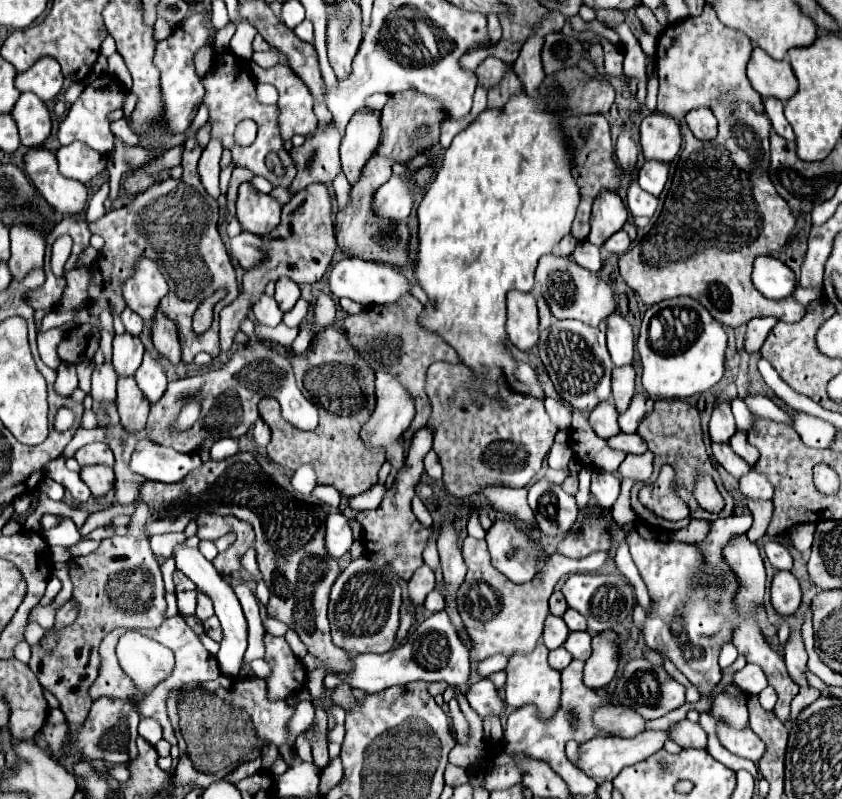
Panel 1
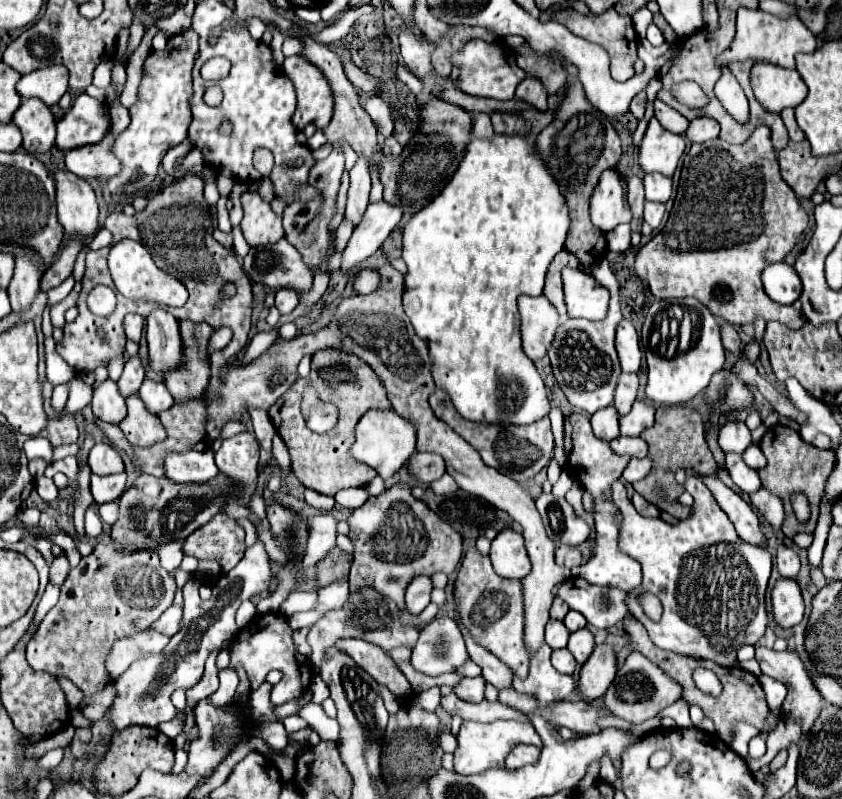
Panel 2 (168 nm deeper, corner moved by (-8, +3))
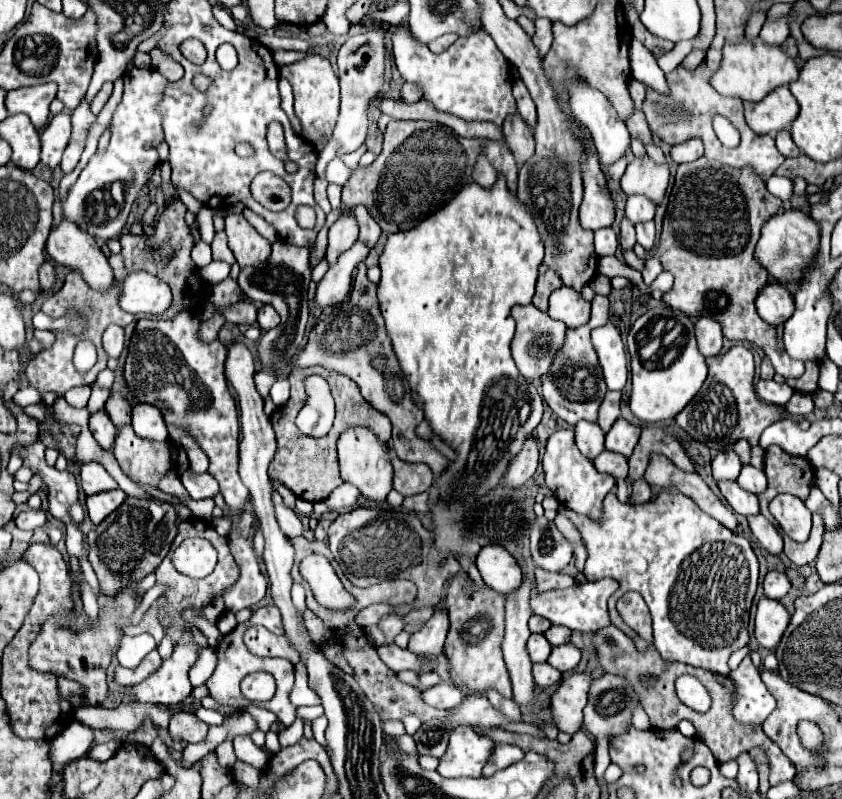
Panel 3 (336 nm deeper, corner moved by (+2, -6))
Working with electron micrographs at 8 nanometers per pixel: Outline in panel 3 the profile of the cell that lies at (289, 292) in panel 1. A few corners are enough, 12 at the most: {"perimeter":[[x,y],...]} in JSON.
{"perimeter":[[268,304],[258,310],[258,324],[270,330],[280,324],[280,316]]}

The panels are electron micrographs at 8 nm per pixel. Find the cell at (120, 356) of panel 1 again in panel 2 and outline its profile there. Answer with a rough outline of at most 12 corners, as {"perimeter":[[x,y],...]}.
{"perimeter":[[134,355],[118,379],[122,397],[138,393],[144,381],[144,367]]}

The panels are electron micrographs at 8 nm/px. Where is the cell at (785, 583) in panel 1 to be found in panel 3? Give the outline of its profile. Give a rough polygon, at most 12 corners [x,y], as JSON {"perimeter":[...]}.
{"perimeter":[[780,600],[758,602],[754,636],[776,648],[790,614]]}

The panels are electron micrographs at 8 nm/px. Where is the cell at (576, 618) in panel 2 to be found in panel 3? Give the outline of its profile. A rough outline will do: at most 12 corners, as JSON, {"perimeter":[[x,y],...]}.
{"perimeter":[[550,626],[544,634],[552,646],[570,642],[566,626]]}

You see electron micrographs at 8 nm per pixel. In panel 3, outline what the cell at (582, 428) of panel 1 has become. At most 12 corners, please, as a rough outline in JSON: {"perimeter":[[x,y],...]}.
{"perimeter":[[556,430],[542,458],[546,486],[580,516],[600,520],[616,486]]}

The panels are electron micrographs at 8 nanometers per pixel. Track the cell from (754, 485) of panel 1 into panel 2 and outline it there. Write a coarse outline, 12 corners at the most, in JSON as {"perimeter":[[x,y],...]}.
{"perimeter":[[768,489],[750,495],[750,503],[776,529],[782,529],[782,501]]}

